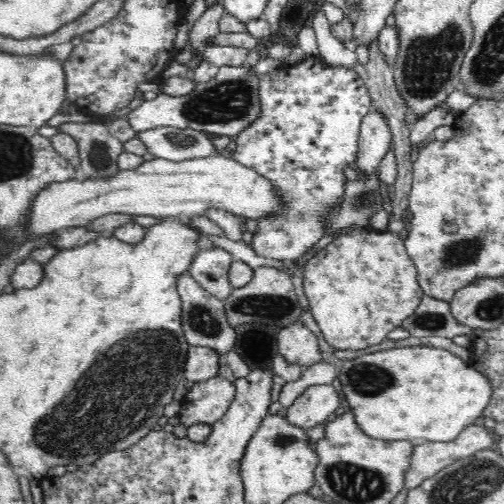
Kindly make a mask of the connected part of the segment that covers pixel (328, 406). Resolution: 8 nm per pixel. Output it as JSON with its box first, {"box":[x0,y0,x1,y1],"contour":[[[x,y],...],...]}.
{"box":[284,384,340,430],"contour":[[[330,384],[312,385],[290,407],[286,407],[288,413],[284,420],[295,428],[308,430],[333,417],[340,407],[338,394]]]}

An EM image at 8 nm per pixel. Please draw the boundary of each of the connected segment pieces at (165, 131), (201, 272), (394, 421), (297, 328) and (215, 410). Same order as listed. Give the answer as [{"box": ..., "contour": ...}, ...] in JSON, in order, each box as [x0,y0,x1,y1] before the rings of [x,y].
[{"box":[136,127,223,162],"contour":[[[159,127],[136,134],[136,138],[144,142],[150,153],[158,158],[170,159],[172,162],[223,153],[216,149],[212,139],[205,133],[196,130]]]},{"box":[187,248,234,301],"contour":[[[224,248],[202,249],[195,254],[187,274],[194,277],[194,280],[212,297],[223,301],[234,289],[228,279],[228,270],[232,262],[232,255]]]},{"box":[336,346,491,444],"contour":[[[421,346],[394,348],[393,350],[364,354],[364,356],[356,358],[356,360],[336,360],[336,368],[338,368],[338,380],[342,382],[340,392],[346,396],[348,404],[352,408],[351,418],[353,418],[354,424],[358,425],[358,428],[362,429],[362,432],[366,433],[366,436],[377,438],[378,440],[410,441],[415,444],[422,442],[450,442],[464,427],[481,423],[484,417],[482,416],[484,407],[487,406],[488,400],[490,400],[491,389],[487,379],[484,379],[483,375],[479,374],[477,370],[472,370],[467,365],[466,360],[462,360],[460,356],[455,356],[452,352],[440,348]]]},{"box":[277,320,323,368],"contour":[[[299,320],[283,327],[277,336],[279,352],[288,363],[306,368],[323,360],[317,336]]]},{"box":[177,376,235,424],"contour":[[[220,376],[194,382],[177,415],[180,424],[214,424],[226,414],[235,397],[234,383]]]}]

